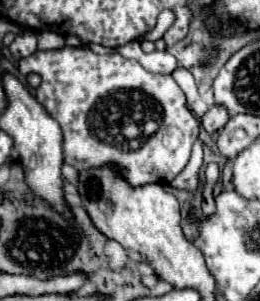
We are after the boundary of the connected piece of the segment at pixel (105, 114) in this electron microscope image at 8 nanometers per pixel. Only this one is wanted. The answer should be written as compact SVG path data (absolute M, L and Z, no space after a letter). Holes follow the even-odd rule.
M73 47L35 51L31 57L19 61L19 71L41 75L37 101L61 125L65 163L77 171L115 165L127 177L129 185L139 187L147 183L171 183L189 163L193 143L199 137L199 121L187 109L185 93L173 77L151 73L119 53L97 55L89 49ZM131 121L141 129L147 121L155 121L157 131L127 141L121 135L121 127Z

